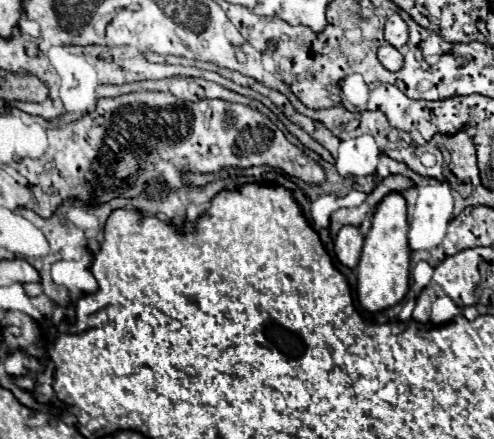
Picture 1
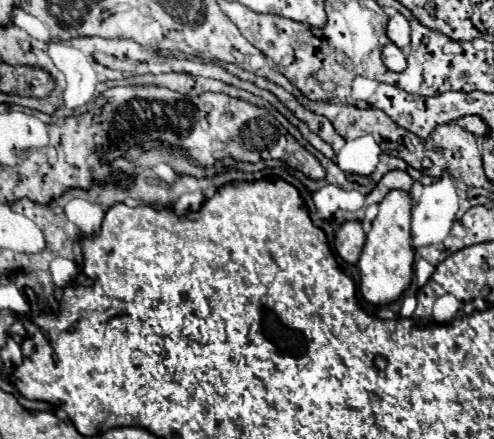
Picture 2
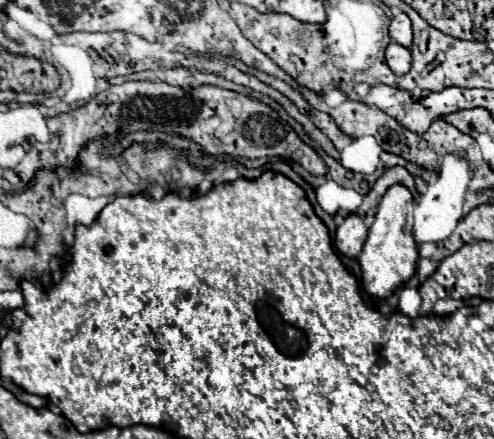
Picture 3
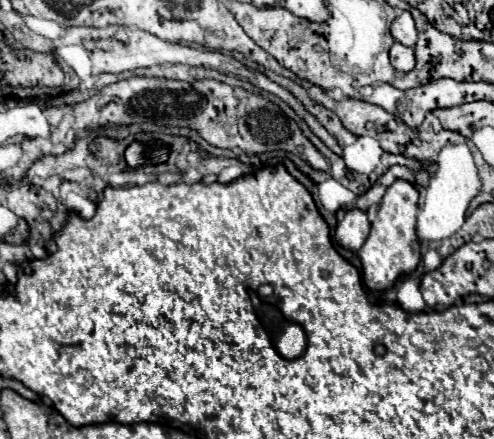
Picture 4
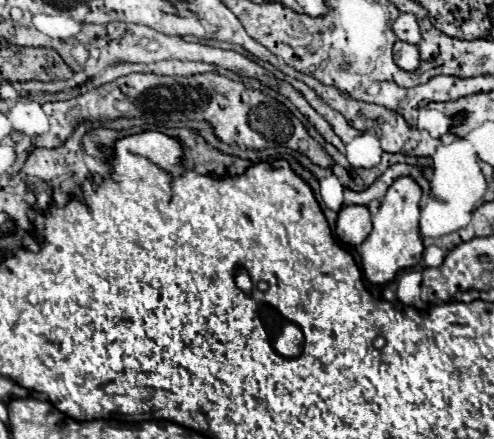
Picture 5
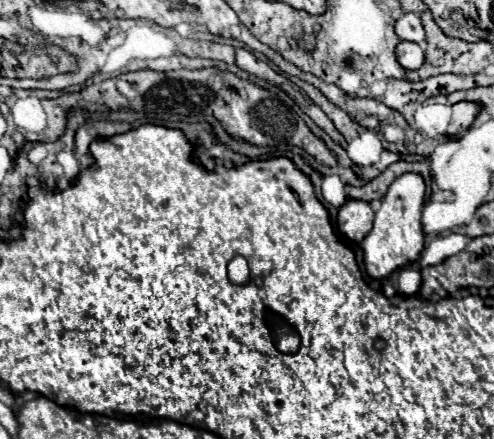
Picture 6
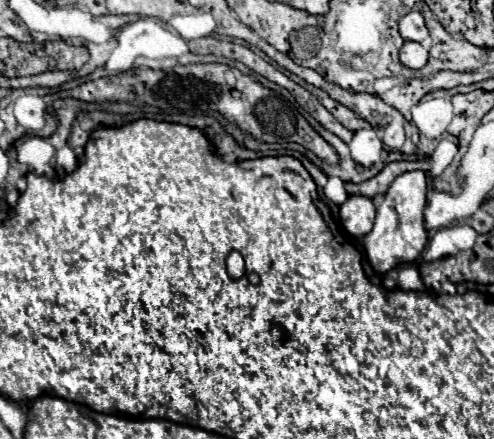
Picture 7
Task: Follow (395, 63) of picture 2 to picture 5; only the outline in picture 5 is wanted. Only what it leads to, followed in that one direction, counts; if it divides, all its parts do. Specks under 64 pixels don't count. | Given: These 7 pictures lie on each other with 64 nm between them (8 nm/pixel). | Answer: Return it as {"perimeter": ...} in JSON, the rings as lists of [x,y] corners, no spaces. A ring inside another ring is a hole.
{"perimeter":[[[396,42],[394,44],[394,62],[396,66],[400,66],[402,70],[416,70],[420,64],[420,54],[418,54],[418,46],[414,44],[404,44],[404,42]]]}

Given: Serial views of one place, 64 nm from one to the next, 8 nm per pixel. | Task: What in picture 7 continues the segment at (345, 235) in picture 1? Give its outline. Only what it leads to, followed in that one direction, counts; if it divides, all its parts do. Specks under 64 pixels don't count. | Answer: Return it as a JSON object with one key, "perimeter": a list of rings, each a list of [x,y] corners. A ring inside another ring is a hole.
{"perimeter":[[[350,196],[340,206],[340,224],[354,238],[366,236],[374,224],[372,200],[368,200],[366,196]]]}

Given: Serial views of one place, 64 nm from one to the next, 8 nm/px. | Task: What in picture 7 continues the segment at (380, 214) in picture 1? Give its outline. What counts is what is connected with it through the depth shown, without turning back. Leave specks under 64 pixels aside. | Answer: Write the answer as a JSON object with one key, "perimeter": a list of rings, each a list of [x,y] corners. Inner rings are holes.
{"perimeter":[[[420,170],[400,174],[384,194],[380,208],[376,210],[374,228],[364,236],[364,250],[370,266],[378,274],[386,274],[400,258],[412,258],[412,262],[420,256],[428,242],[428,232],[424,228],[424,208],[426,208],[426,176]]]}

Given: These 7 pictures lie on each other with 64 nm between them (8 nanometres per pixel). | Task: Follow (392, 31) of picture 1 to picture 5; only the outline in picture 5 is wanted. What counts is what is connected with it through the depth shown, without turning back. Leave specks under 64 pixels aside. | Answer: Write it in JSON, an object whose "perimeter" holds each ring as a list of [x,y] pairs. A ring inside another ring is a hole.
{"perimeter":[[[400,14],[398,20],[392,24],[392,30],[402,42],[408,42],[408,44],[420,42],[420,28],[414,14]]]}

